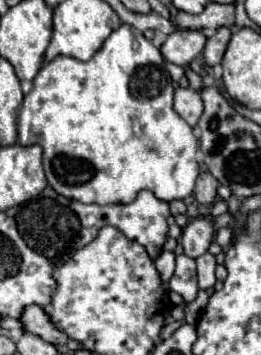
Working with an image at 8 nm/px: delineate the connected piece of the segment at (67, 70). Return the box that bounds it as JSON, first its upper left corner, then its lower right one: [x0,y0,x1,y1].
[17,25,198,205]

